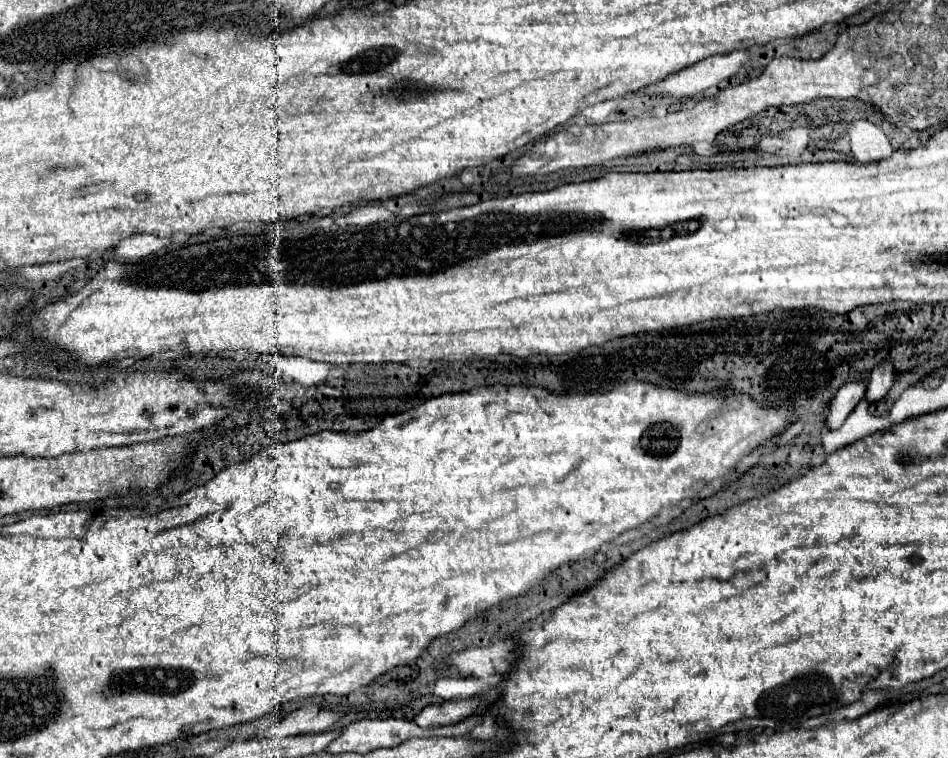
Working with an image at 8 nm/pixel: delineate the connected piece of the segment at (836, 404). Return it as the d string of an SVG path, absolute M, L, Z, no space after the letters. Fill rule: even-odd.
M848 382L844 384L838 394L830 400L828 416L826 416L826 428L838 430L844 420L850 416L850 412L856 408L856 404L864 398L866 384L864 382Z

